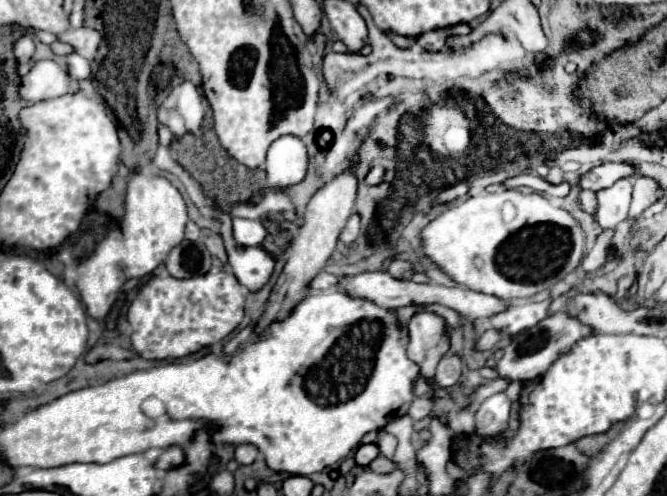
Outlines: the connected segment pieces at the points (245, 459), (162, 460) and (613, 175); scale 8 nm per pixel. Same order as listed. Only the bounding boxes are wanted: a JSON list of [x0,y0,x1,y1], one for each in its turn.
[[234,444,258,464],[156,446,186,470],[580,162,638,192]]

